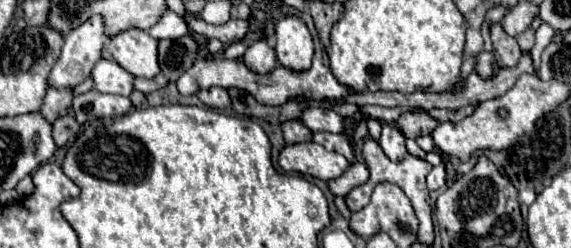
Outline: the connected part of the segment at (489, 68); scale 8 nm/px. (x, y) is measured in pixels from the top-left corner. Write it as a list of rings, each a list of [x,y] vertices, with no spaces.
[[[481,53],[479,59],[477,59],[475,71],[477,71],[483,79],[489,79],[489,77],[493,75],[493,61],[495,61],[495,55],[493,55],[493,53]]]

